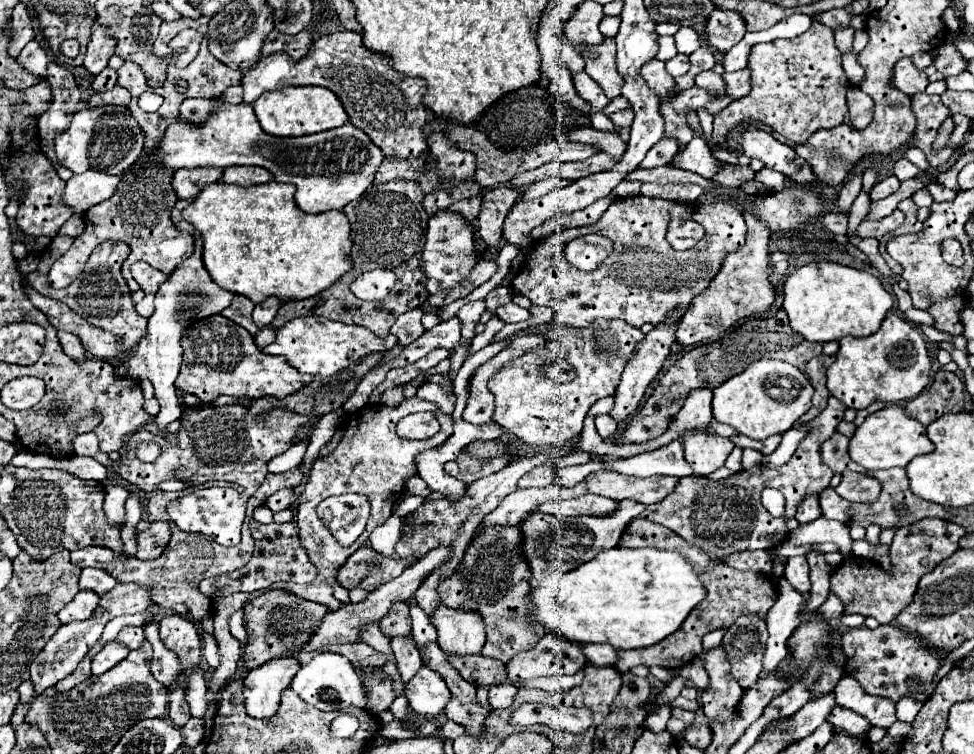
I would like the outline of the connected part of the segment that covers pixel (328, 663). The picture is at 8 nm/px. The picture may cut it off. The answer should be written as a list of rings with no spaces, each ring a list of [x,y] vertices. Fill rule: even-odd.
[[[320,652],[316,654],[306,666],[298,670],[294,676],[290,688],[310,706],[316,706],[324,712],[340,712],[348,706],[366,708],[367,696],[364,692],[364,678],[358,674],[358,670],[340,654],[332,652]]]

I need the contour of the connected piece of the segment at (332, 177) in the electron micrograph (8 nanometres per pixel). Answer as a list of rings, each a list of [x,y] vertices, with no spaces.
[[[214,100],[218,112],[208,118],[202,126],[192,126],[182,120],[174,122],[164,134],[152,164],[158,162],[162,168],[228,168],[228,166],[260,166],[272,172],[276,182],[288,182],[296,186],[294,200],[302,212],[320,214],[328,210],[344,210],[344,206],[364,194],[372,184],[376,170],[380,168],[384,154],[380,148],[358,128],[346,122],[340,128],[298,136],[298,138],[278,138],[266,134],[252,106],[248,104],[226,104]]]

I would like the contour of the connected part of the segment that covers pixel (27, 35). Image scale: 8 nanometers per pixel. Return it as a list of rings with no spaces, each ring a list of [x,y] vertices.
[[[18,2],[12,12],[12,38],[8,46],[8,56],[16,58],[20,50],[34,38],[36,34],[36,18],[32,18],[24,6],[24,2]]]

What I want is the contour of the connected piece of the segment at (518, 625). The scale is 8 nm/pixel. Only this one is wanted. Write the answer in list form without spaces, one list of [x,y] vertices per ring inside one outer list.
[[[488,526],[468,544],[460,566],[438,584],[440,602],[444,606],[478,612],[482,616],[488,634],[482,656],[496,658],[504,664],[518,652],[534,648],[546,634],[544,626],[532,622],[532,604],[528,602],[532,572],[524,558],[522,542],[524,534],[520,526]]]

